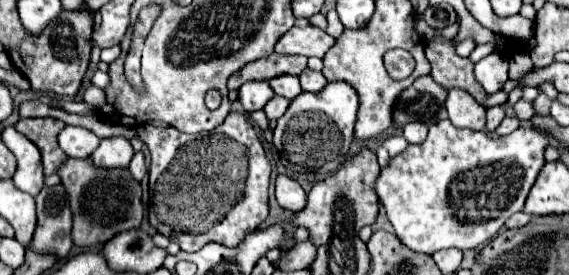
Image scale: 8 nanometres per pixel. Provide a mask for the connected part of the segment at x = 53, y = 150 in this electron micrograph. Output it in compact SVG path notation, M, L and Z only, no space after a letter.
M26 118L20 119L16 124L16 130L28 136L40 148L46 176L54 174L64 164L64 160L68 160L68 156L60 150L57 140L64 126L66 124L56 118Z

